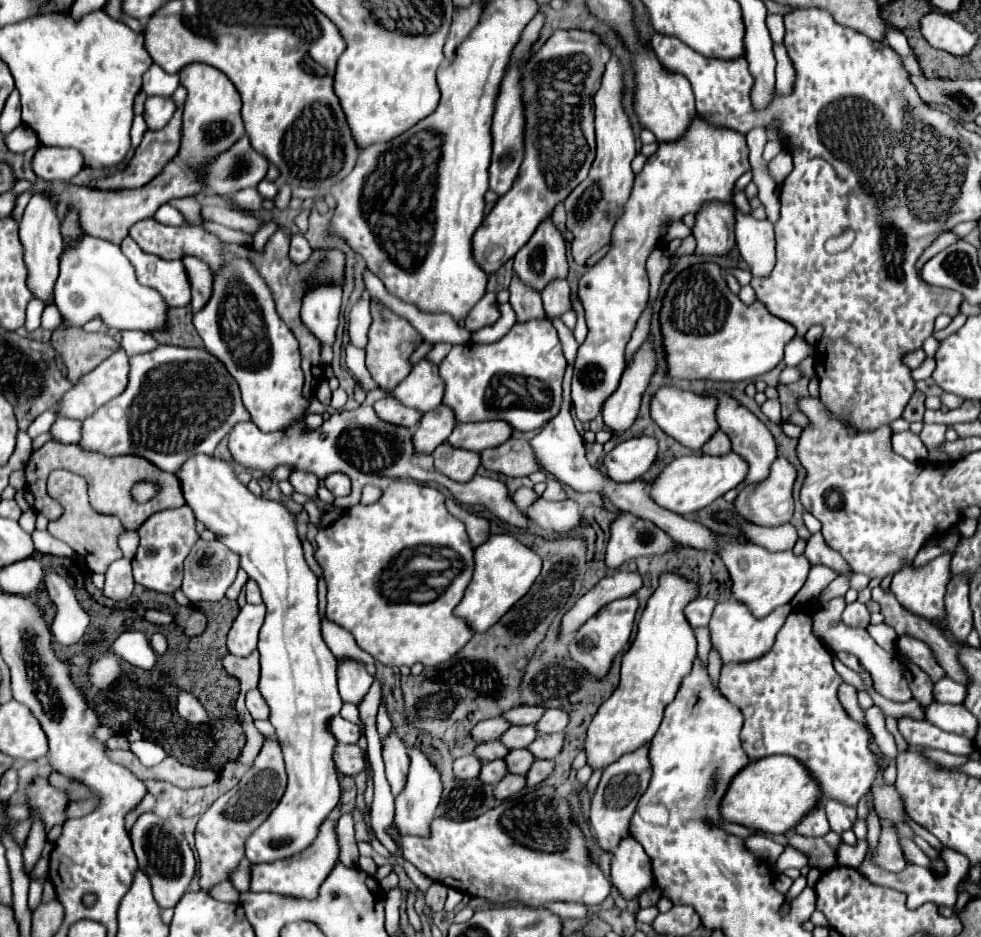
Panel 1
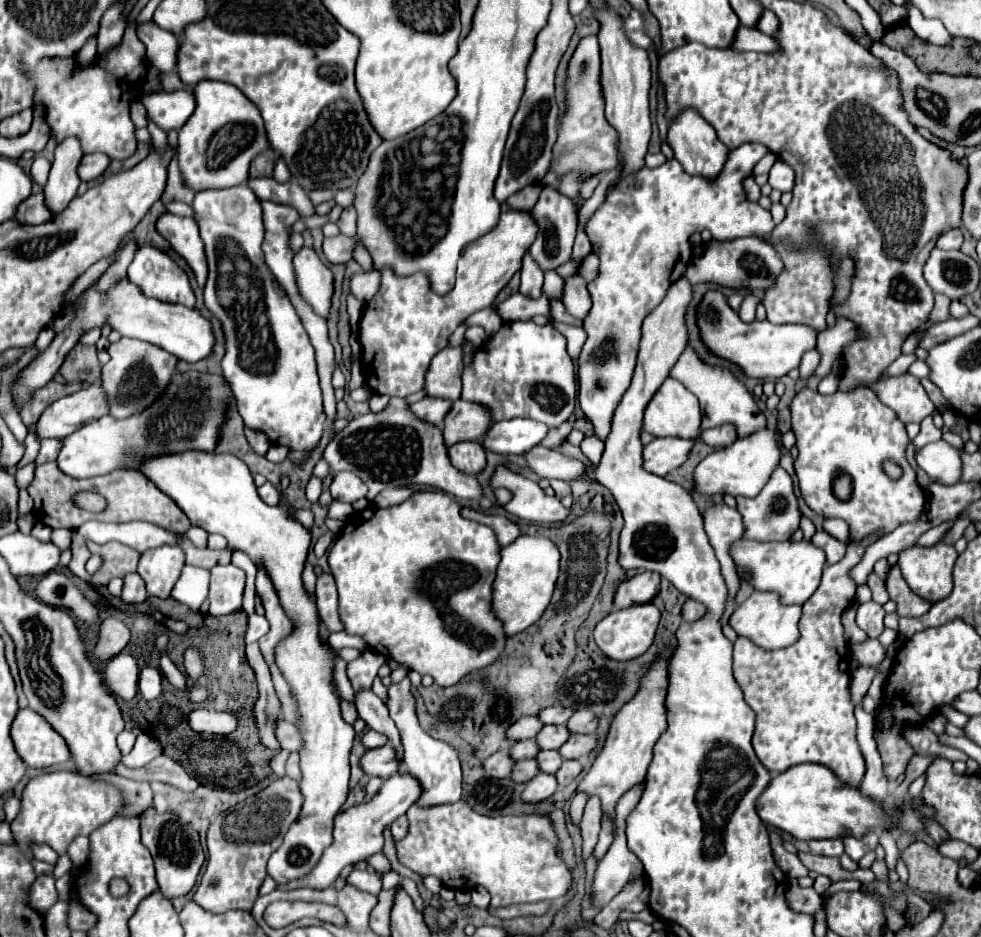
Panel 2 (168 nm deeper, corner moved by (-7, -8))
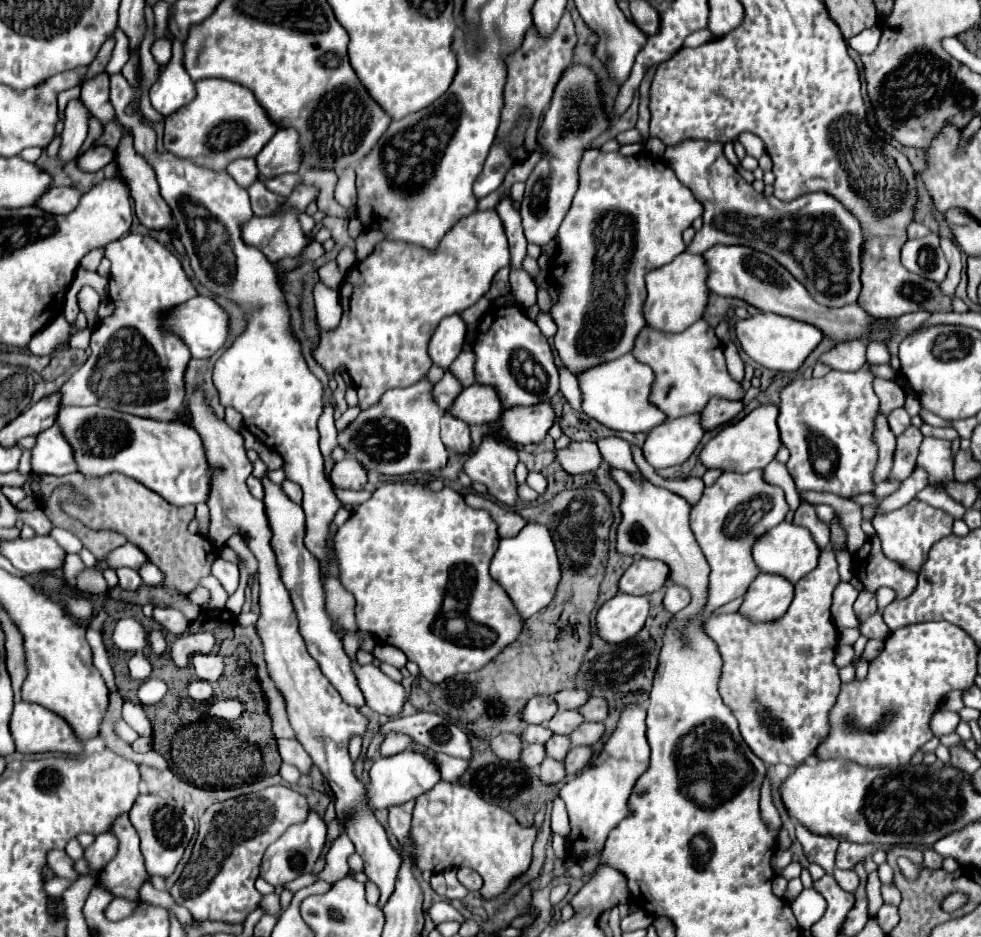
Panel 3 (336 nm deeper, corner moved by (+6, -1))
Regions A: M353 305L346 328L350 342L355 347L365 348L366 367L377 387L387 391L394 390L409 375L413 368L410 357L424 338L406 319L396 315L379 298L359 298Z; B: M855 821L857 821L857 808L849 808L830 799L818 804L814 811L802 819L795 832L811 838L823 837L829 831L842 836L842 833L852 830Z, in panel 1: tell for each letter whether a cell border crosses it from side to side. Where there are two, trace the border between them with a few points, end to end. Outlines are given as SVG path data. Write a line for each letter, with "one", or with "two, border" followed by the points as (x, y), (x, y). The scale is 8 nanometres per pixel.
A: two, border (369, 300), (368, 308), (371, 323), (366, 334), (365, 348)
B: two, border (824, 802), (823, 809), (831, 830)

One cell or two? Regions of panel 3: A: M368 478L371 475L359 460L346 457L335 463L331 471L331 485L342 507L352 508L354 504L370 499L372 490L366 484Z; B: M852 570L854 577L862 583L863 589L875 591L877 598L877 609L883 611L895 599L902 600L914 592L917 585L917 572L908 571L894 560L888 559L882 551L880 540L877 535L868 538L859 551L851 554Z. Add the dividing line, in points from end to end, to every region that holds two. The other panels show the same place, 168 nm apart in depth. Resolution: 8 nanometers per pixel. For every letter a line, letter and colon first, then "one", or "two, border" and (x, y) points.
A: two, border (332, 485), (350, 489), (367, 488)
B: two, border (874, 590), (883, 586), (889, 587), (896, 598)

